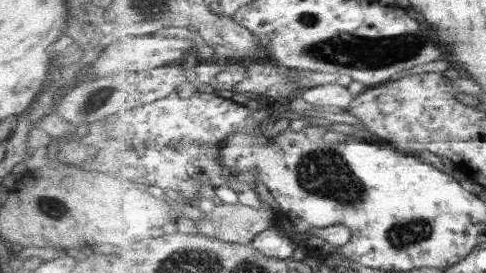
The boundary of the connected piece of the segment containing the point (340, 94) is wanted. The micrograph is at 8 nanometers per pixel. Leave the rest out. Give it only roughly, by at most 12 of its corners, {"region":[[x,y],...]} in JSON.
{"region":[[324,84],[298,96],[312,107],[350,107],[355,98],[346,86]]}

